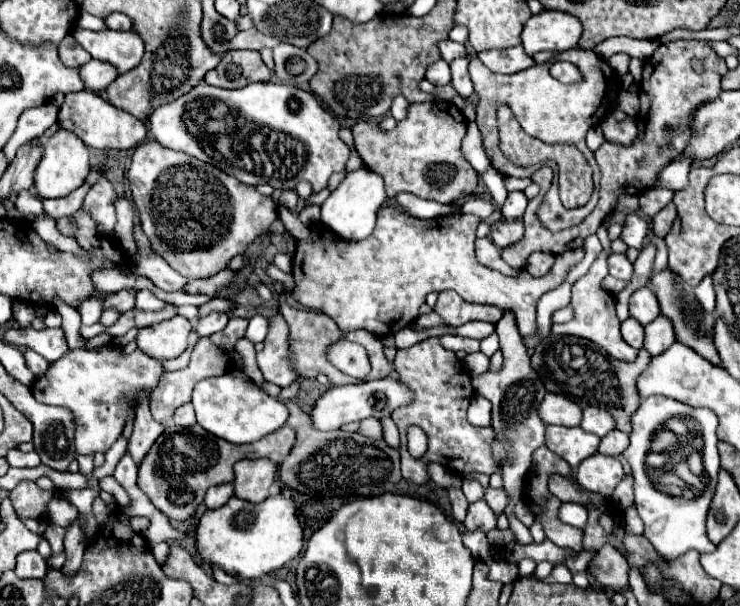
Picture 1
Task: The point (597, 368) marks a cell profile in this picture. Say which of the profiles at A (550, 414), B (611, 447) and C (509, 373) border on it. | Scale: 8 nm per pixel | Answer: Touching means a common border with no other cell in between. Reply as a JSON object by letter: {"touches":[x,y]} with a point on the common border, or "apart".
{"A":{"touches":[567,397]},"B":{"touches":[622,430]},"C":{"touches":[537,374]}}

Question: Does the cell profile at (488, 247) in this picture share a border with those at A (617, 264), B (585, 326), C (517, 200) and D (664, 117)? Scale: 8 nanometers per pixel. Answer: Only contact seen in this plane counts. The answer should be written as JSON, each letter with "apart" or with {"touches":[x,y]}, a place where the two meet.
{"A":"apart","B":"apart","C":"apart","D":{"touches":[507,262]}}

